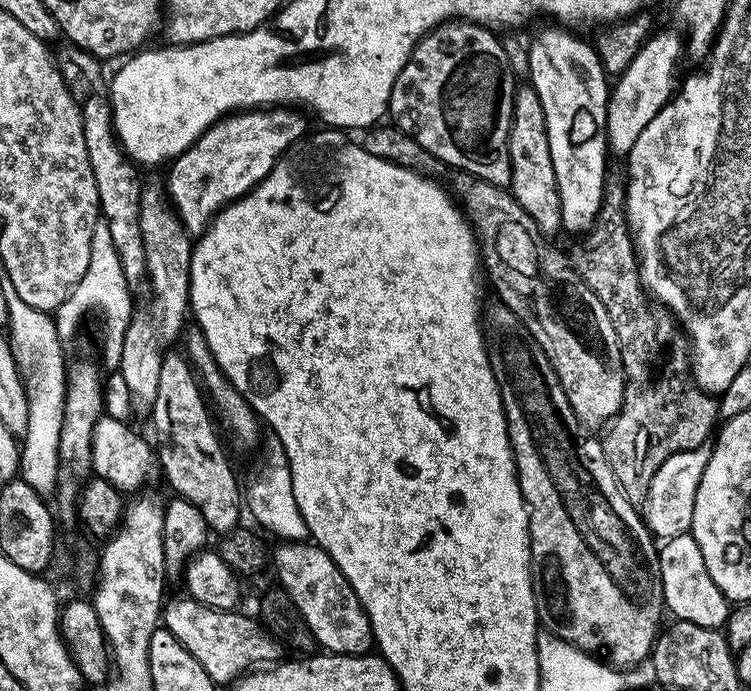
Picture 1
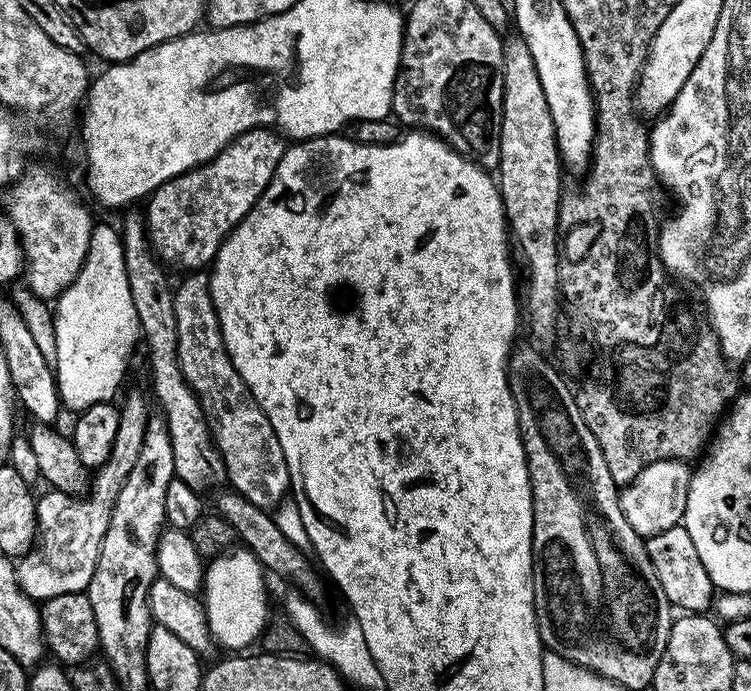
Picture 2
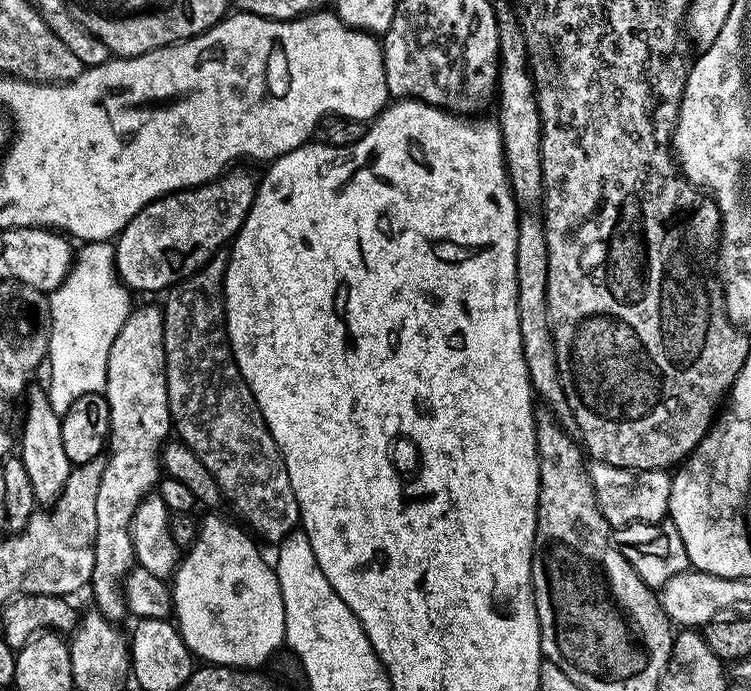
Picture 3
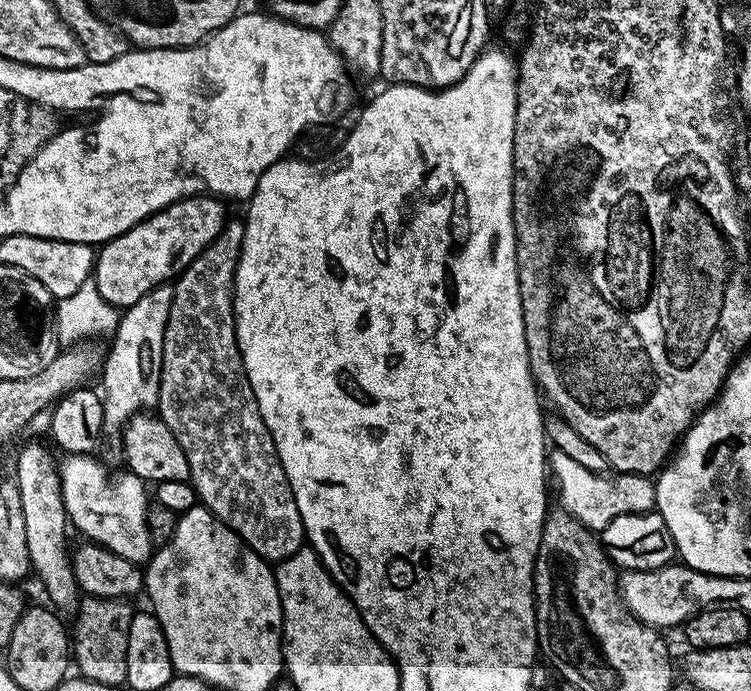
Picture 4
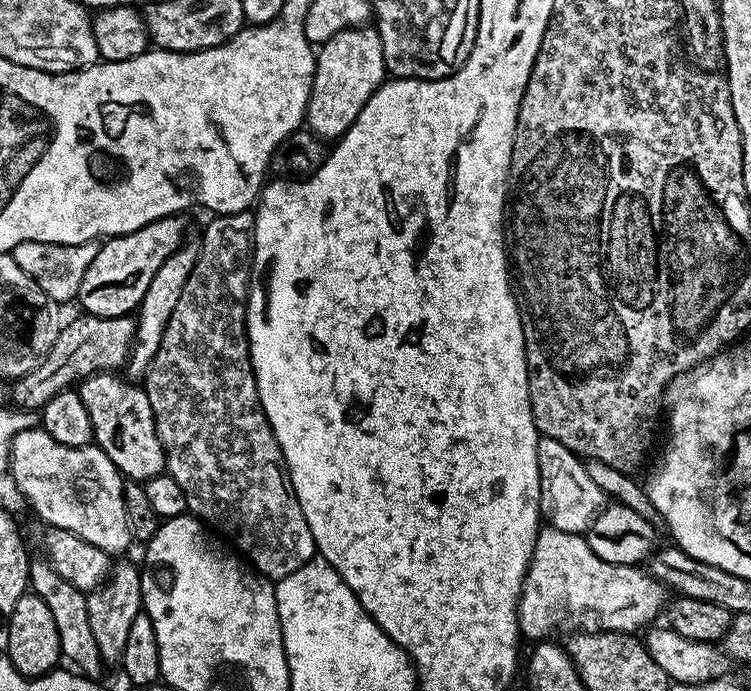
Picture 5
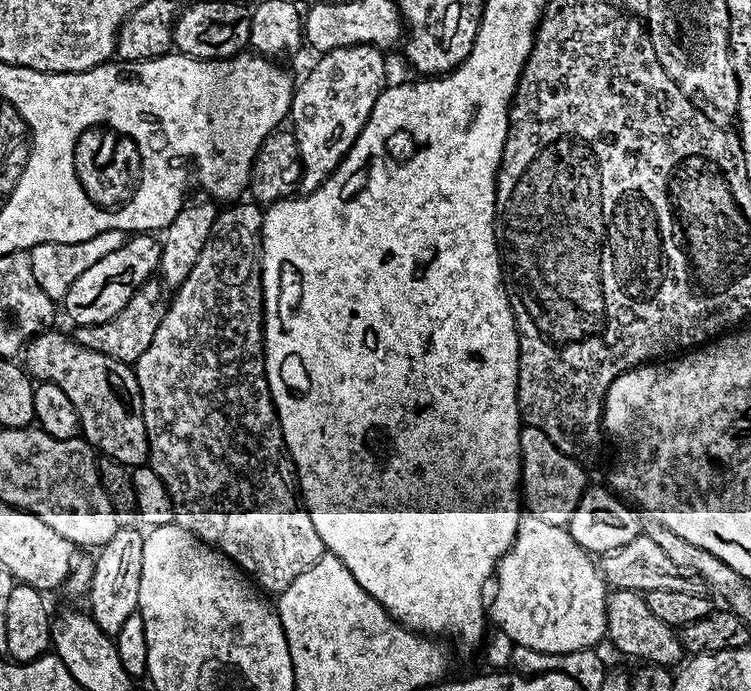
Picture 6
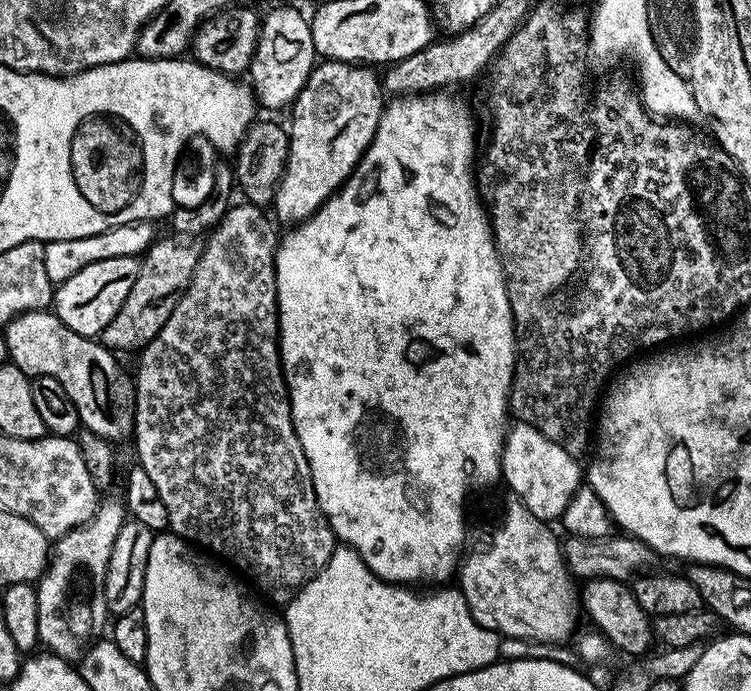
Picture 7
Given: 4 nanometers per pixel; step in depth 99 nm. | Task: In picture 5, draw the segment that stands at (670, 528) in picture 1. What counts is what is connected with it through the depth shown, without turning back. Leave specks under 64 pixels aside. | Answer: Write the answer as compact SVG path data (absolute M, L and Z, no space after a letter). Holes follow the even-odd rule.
M541 438L538 442L540 514L551 527L563 532L587 533L592 519L605 507L606 497L590 479L585 461L575 456L562 442Z

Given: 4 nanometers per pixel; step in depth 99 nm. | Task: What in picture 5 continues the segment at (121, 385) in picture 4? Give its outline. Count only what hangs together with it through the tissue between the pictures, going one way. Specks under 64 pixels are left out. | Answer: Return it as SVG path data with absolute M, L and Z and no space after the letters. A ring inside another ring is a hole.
M185 239L166 262L162 262L162 267L154 273L154 278L150 286L146 286L146 294L142 298L138 309L136 321L136 337L132 343L132 352L128 356L126 365L126 376L129 381L140 382L148 374L148 367L154 362L158 350L162 346L162 334L166 330L166 322L170 322L170 314L174 314L174 306L178 306L178 298L182 298L182 286L186 286L194 266L198 262L200 245L195 239Z

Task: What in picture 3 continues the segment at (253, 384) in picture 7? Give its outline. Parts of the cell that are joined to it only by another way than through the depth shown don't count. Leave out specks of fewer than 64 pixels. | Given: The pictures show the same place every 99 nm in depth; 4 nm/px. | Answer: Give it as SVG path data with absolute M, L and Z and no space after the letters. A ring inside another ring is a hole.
M227 255L212 256L193 276L167 289L163 297L166 382L172 427L179 443L194 450L202 466L214 474L214 482L220 488L221 497L225 501L232 500L233 510L241 516L239 519L261 541L279 542L286 539L300 524L300 507L290 486L290 474L286 474L284 459L280 457L278 446L262 418L262 410L258 410L258 402L254 402L254 394L250 394L250 386L246 386L228 344L228 325L224 322L224 279L227 265Z

